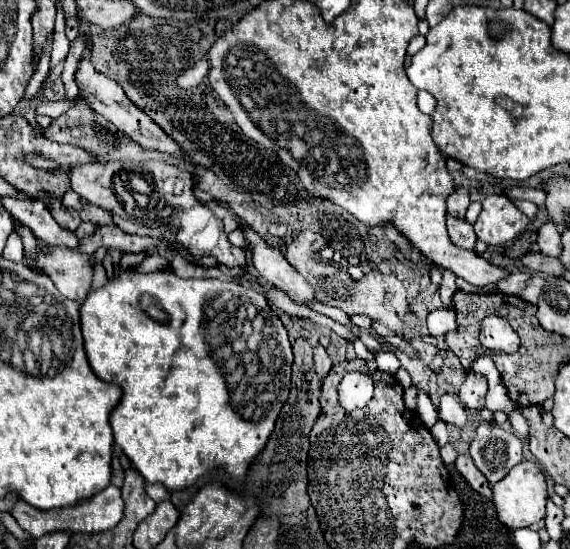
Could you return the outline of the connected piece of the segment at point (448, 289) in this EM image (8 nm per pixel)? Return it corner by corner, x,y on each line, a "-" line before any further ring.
445,271
443,273
443,283
439,287
439,293
441,293
441,301
445,307
453,307
453,295
455,295
457,287
455,287
455,275
451,271

